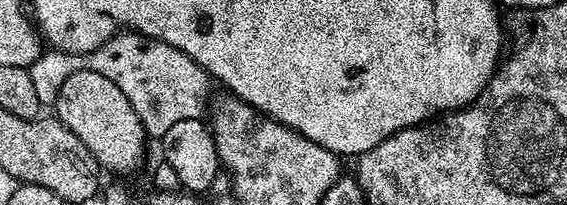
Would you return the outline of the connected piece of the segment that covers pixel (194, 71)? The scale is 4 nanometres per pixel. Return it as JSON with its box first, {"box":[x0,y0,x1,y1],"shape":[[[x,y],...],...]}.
{"box":[28,31,211,139],"shape":[[[120,31],[103,44],[101,48],[85,55],[61,53],[59,50],[52,49],[44,51],[38,60],[28,67],[30,79],[33,81],[33,88],[36,89],[40,105],[54,105],[57,96],[60,94],[61,84],[69,76],[73,76],[75,72],[85,69],[108,77],[113,84],[117,85],[117,88],[121,89],[121,92],[125,93],[125,98],[133,105],[150,139],[162,139],[165,132],[169,132],[169,129],[173,128],[173,125],[177,124],[178,121],[197,119],[206,113],[207,107],[205,108],[205,106],[209,96],[209,84],[211,85],[211,78],[207,71],[203,70],[180,49],[173,48],[171,44],[165,44],[164,41],[146,38],[143,35],[136,34],[135,31]]]}

